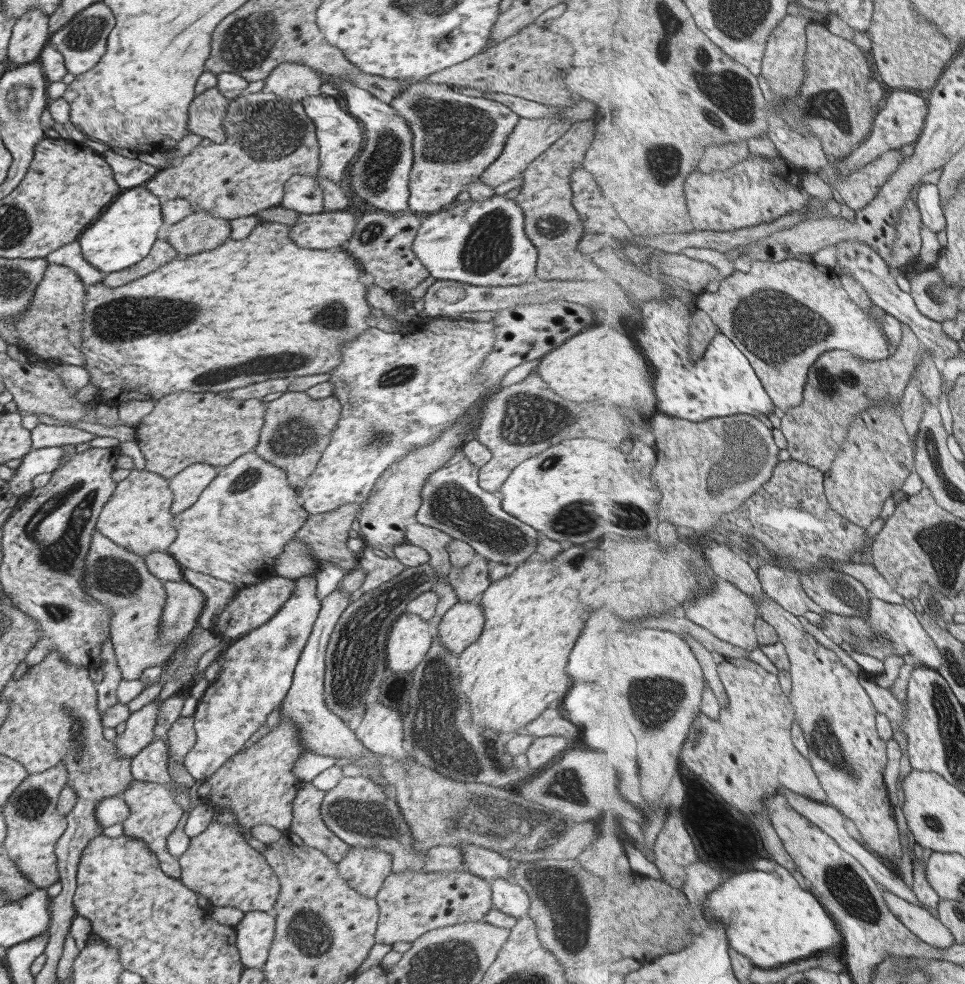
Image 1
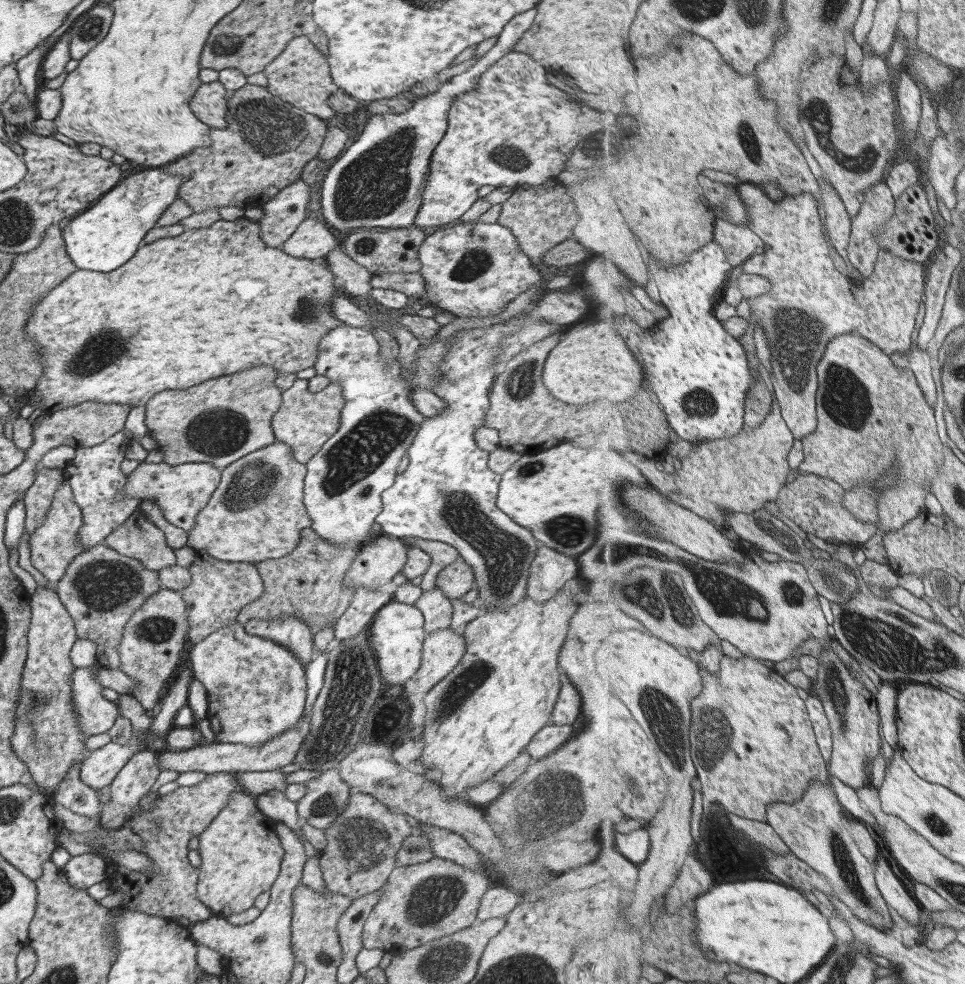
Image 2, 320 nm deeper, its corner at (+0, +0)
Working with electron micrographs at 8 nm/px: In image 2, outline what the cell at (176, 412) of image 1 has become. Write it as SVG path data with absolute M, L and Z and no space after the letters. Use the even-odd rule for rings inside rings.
M253 366L239 373L207 380L201 384L178 390L155 393L144 404L144 423L147 433L155 438L155 449L163 453L163 462L175 466L186 462L206 462L223 469L238 458L269 446L274 442L270 420L279 408L281 393L274 385L277 374L267 366Z

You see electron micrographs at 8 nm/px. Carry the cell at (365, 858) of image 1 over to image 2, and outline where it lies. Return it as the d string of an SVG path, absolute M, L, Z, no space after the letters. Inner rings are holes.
M356 791L349 796L345 810L323 831L326 847L319 852L318 865L324 885L328 891L347 896L352 900L370 894L384 884L395 867L395 856L401 847L401 842L407 836L415 833L405 815L392 812L374 797Z

